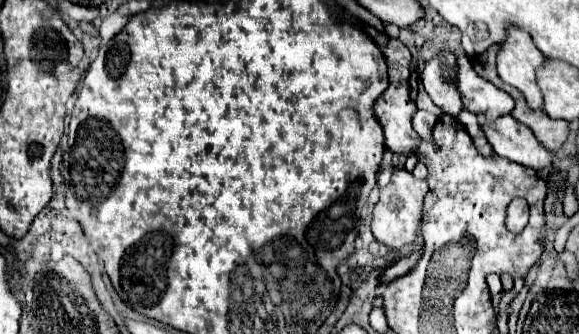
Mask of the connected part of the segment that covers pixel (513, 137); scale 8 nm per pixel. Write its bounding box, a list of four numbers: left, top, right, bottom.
[479,115,561,181]

